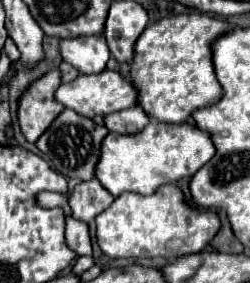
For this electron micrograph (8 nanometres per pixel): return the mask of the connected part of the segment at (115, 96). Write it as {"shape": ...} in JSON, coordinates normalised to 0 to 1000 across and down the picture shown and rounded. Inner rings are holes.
{"shape":[[[412,247],[412,254],[396,254],[396,261],[316,261],[292,290],[244,297],[244,304],[220,318],[220,353],[228,353],[236,367],[252,367],[260,382],[300,389],[300,396],[324,403],[324,410],[372,417],[372,410],[388,410],[388,403],[420,410],[420,403],[476,396],[476,389],[500,389],[500,382],[548,367],[548,332],[540,332],[532,297],[524,297],[516,283],[500,283],[476,254]]]}

